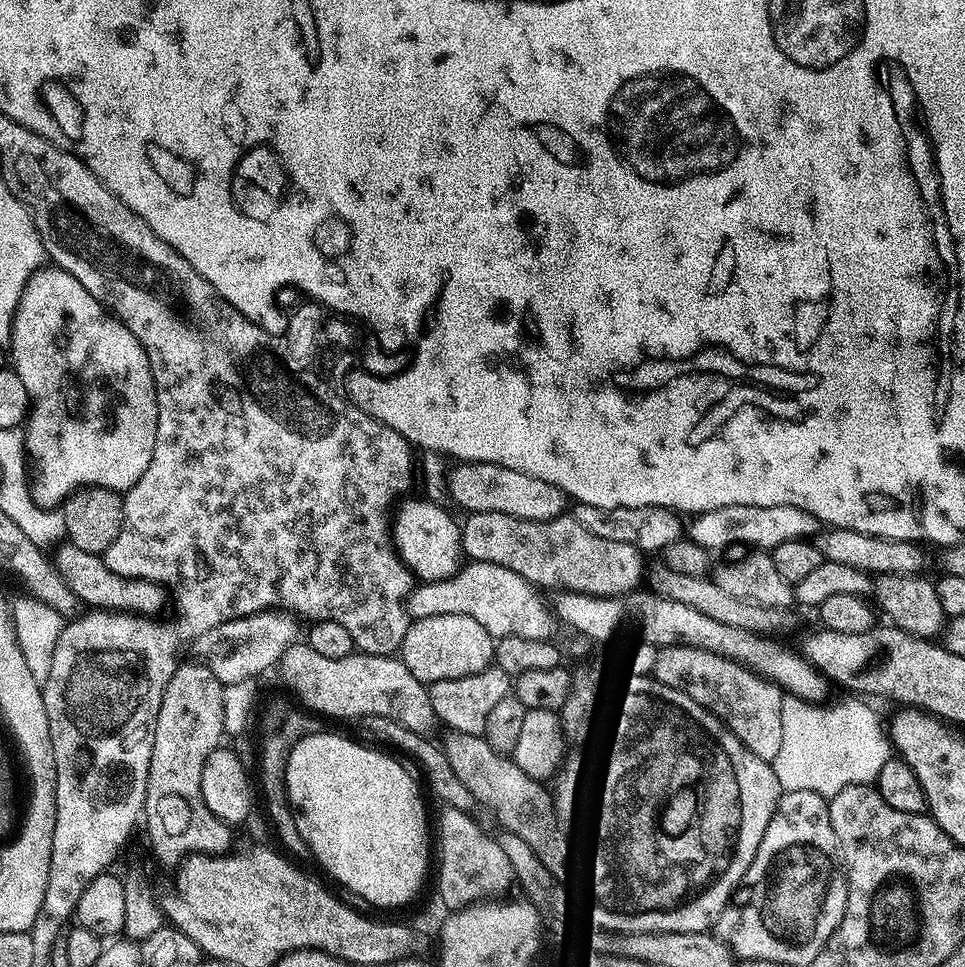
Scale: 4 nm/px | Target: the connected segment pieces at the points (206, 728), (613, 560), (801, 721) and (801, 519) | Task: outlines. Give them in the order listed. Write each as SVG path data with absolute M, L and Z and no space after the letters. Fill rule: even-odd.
M202 662L196 664L181 663L177 667L176 672L170 678L170 682L166 686L166 690L162 694L162 706L158 710L158 718L156 719L156 728L152 732L152 757L150 758L150 770L148 771L148 781L146 782L146 798L144 799L144 811L142 813L143 827L148 827L148 840L152 843L152 852L164 864L179 865L181 861L190 856L197 854L224 854L229 851L228 848L232 844L233 825L226 823L225 820L219 820L218 817L206 806L206 802L200 793L200 771L202 766L206 766L206 758L215 748L221 747L222 740L220 736L225 735L224 719L222 718L222 694L224 693L224 685L220 683L218 678L214 678L214 674Z
M473 512L467 517L469 520L462 524L460 529L461 546L463 555L469 561L477 560L478 562L494 562L506 566L506 570L514 570L514 574L518 574L522 578L526 578L526 582L535 584L537 589L556 588L567 590L570 592L581 592L587 596L627 596L629 592L637 591L641 587L640 579L645 579L646 568L644 572L645 553L641 552L634 544L626 542L610 542L610 538L598 538L598 534L590 534L590 530L586 530L586 526L582 526L582 522L576 520L575 515L565 514L554 518L553 520L523 520L522 518L514 518L510 514L502 514L501 512Z
M785 695L782 750L778 750L774 761L776 783L785 793L813 791L830 798L848 784L872 784L878 780L882 768L893 759L894 748L885 725L880 725L875 710L868 704L871 703L852 698L849 704L823 708L823 703Z
M722 506L718 510L701 512L693 520L696 521L689 530L687 527L687 535L712 554L723 553L732 544L747 546L752 550L770 550L787 540L815 537L822 528L817 516L798 506Z

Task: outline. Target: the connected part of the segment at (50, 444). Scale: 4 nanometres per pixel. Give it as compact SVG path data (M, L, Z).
M41 266L28 279L20 295L20 300L16 303L16 313L12 318L11 348L11 367L18 374L18 378L22 378L22 386L26 386L28 396L29 413L24 433L25 440L30 444L30 450L34 456L36 476L38 476L36 490L29 490L29 492L36 494L34 500L40 502L39 508L55 511L73 492L79 491L83 487L127 490L130 486L134 486L134 482L138 482L142 470L146 470L146 466L150 466L150 458L154 454L154 438L158 434L158 402L156 401L152 367L148 361L146 350L138 342L138 338L134 338L134 334L130 334L130 330L122 321L116 319L104 305L99 304L94 298L94 294L90 294L90 290L86 290L86 286L82 286L82 282L78 282L78 278L74 278L74 274L55 266Z

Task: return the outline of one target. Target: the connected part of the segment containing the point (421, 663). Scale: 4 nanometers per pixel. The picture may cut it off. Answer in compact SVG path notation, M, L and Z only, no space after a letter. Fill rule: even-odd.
M438 614L421 620L413 619L398 649L399 659L403 660L406 670L410 670L414 678L418 678L421 684L427 686L450 678L478 674L489 667L488 633L481 632L475 626L469 627L469 632L464 632L464 624L466 625L466 618L462 614Z

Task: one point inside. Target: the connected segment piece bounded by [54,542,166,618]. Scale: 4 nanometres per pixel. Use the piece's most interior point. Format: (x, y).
(91, 581)

